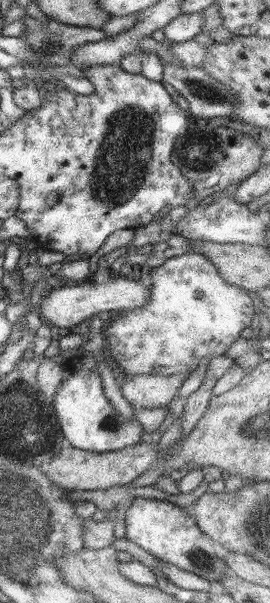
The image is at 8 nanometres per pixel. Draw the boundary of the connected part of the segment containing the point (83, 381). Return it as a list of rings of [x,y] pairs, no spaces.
[[[79,370],[69,378],[64,378],[52,394],[50,402],[65,443],[73,448],[92,453],[119,450],[137,444],[143,433],[136,420],[129,421],[121,417],[105,399],[100,378],[94,370]]]

